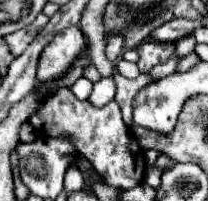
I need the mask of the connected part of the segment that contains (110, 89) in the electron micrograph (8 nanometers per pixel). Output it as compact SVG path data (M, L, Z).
M104 77L98 83L94 83L94 91L90 95L90 103L96 107L104 107L106 103L110 103L114 99L116 93L116 85L114 85L114 77Z

